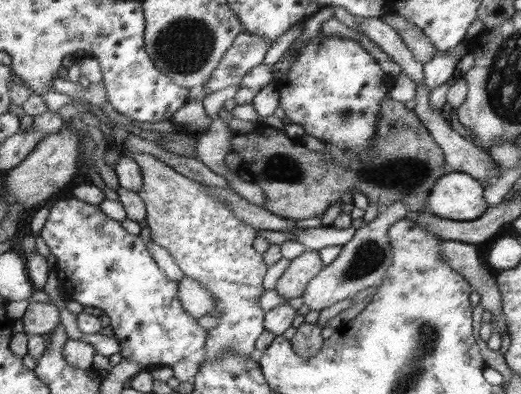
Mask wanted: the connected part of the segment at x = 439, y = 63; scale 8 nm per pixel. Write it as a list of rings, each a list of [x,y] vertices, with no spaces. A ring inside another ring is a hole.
[[[461,43],[448,51],[438,52],[431,62],[424,64],[425,82],[430,92],[454,76],[458,60],[461,60],[468,52],[467,43]]]

